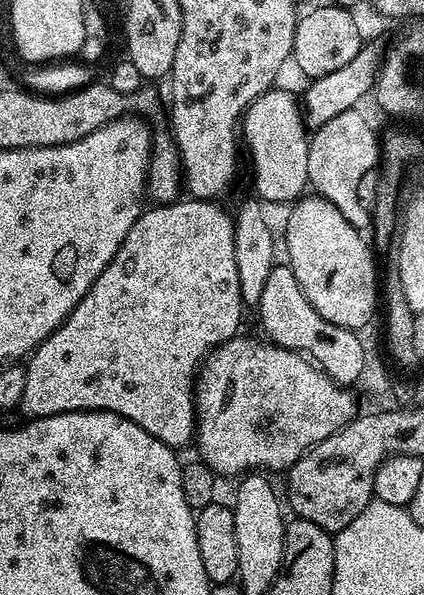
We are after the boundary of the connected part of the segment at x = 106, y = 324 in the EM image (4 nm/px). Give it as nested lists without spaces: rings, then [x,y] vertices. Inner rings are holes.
[[[181,198],[175,203],[152,205],[141,210],[138,221],[126,233],[126,241],[118,249],[118,253],[106,265],[106,269],[90,285],[90,289],[82,297],[82,301],[68,314],[64,324],[53,333],[42,345],[32,352],[27,360],[24,372],[26,373],[26,389],[22,392],[22,401],[19,410],[25,411],[25,416],[33,419],[50,417],[58,413],[70,413],[71,411],[109,411],[118,413],[134,425],[142,425],[146,433],[158,437],[167,447],[181,449],[193,442],[196,433],[196,376],[201,363],[208,353],[215,349],[219,343],[225,343],[228,339],[237,338],[240,327],[240,318],[246,311],[246,305],[242,301],[242,293],[238,289],[238,261],[234,261],[234,231],[236,224],[233,216],[228,215],[220,208],[219,202],[210,199]]]

